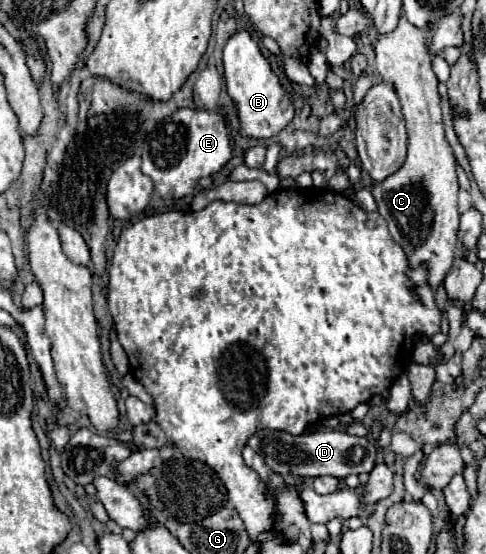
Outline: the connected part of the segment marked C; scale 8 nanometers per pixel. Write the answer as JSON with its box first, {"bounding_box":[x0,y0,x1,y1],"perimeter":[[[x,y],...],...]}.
{"bounding_box":[371,16,459,290],"perimeter":[[[401,16],[397,30],[387,36],[379,36],[375,46],[377,72],[387,84],[393,84],[401,100],[409,134],[409,152],[405,166],[391,174],[387,180],[373,184],[371,194],[375,196],[379,214],[387,220],[393,240],[405,250],[409,266],[427,266],[427,284],[437,290],[455,260],[459,228],[459,184],[455,174],[455,156],[443,134],[437,76],[431,68],[431,54],[425,42],[427,32],[429,30],[407,24],[407,20]]]}

